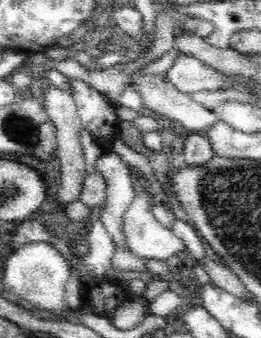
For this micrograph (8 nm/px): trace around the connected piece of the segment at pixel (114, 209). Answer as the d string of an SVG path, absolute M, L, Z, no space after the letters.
M103 151L96 160L96 169L106 180L106 200L99 208L102 224L114 244L127 248L122 230L122 217L134 200L132 175L128 165L116 153Z

